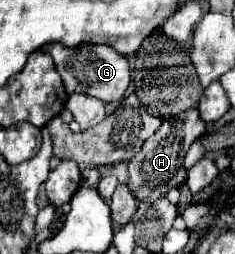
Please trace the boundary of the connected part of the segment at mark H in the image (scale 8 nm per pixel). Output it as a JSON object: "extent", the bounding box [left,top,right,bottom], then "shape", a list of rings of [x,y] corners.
{"extent":[127,109,205,203],"shape":[[[189,109],[183,111],[175,117],[163,119],[161,127],[157,129],[157,133],[153,137],[149,137],[141,151],[137,155],[131,157],[129,161],[129,181],[127,187],[133,193],[135,199],[139,201],[147,201],[147,203],[155,203],[157,199],[165,197],[165,193],[173,187],[179,187],[185,183],[187,179],[187,171],[183,165],[183,159],[191,147],[191,143],[195,139],[199,139],[205,133],[205,123],[199,119],[199,111],[197,109]]]}

